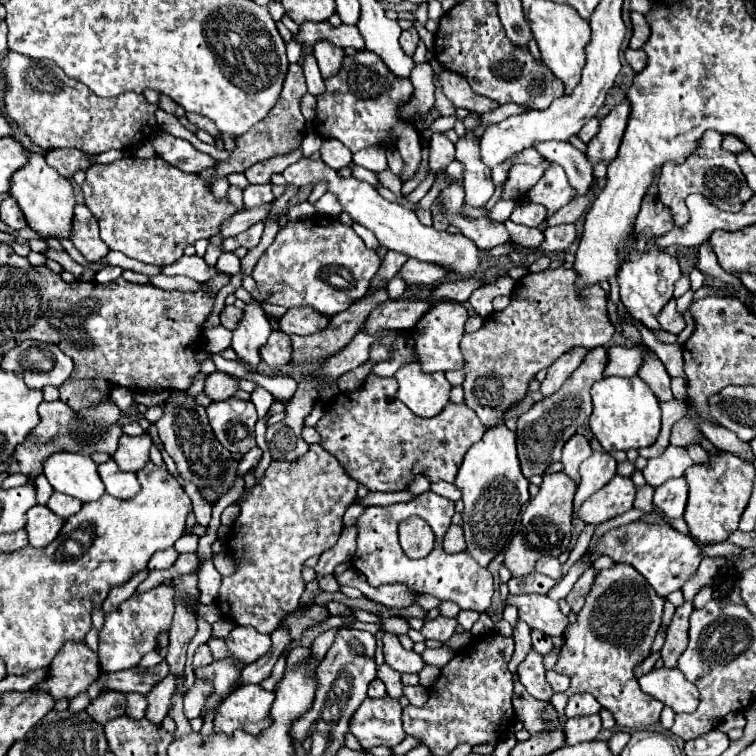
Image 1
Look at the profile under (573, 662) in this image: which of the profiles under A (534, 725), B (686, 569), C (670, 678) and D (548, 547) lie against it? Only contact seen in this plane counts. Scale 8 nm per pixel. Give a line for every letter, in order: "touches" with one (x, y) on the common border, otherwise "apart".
A: touches (555, 710)
B: touches (642, 578)
C: touches (648, 695)
D: apart

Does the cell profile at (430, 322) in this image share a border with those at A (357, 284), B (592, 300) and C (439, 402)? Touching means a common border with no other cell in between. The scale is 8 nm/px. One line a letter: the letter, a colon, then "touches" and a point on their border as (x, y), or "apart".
A: apart
B: touches (462, 351)
C: touches (426, 371)

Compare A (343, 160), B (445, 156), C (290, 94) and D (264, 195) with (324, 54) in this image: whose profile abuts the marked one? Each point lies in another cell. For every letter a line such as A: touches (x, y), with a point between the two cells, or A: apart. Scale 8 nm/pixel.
A: apart
B: apart
C: apart
D: apart

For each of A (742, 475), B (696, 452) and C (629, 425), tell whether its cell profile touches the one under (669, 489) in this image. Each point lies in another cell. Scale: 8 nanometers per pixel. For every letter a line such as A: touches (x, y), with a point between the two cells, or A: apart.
A: touches (687, 495)
B: apart
C: apart

